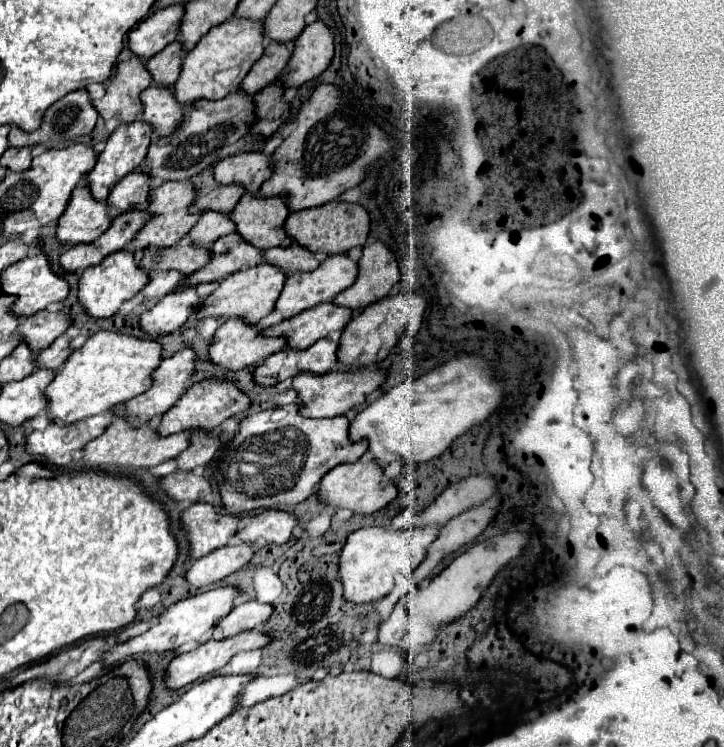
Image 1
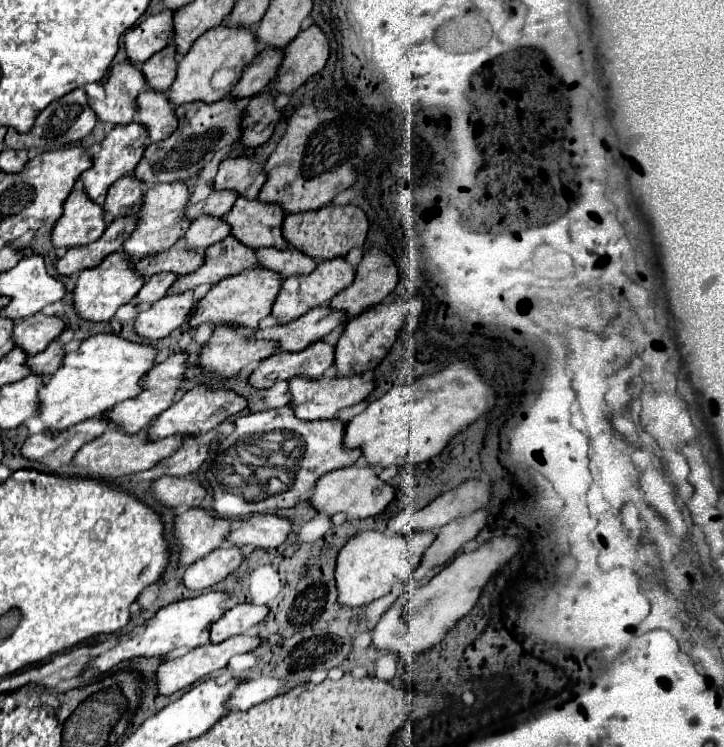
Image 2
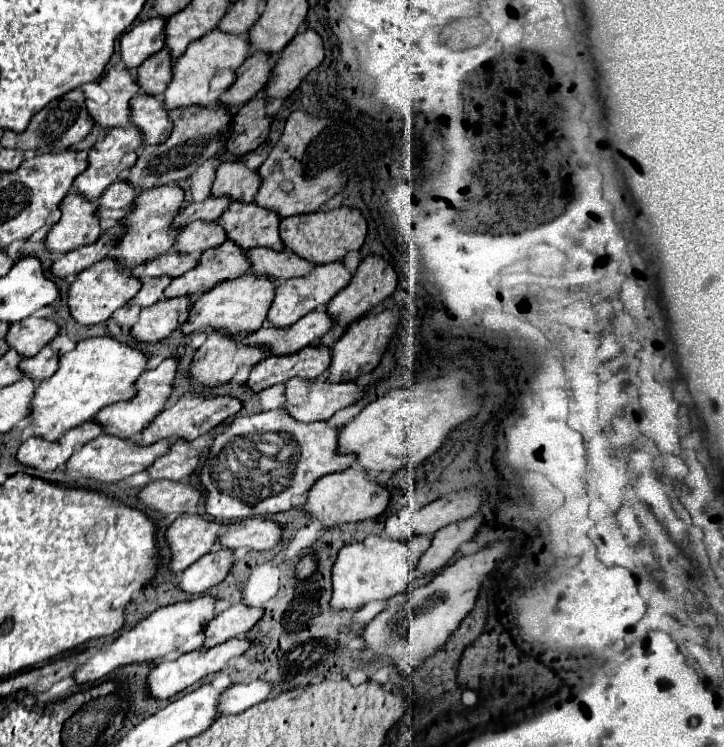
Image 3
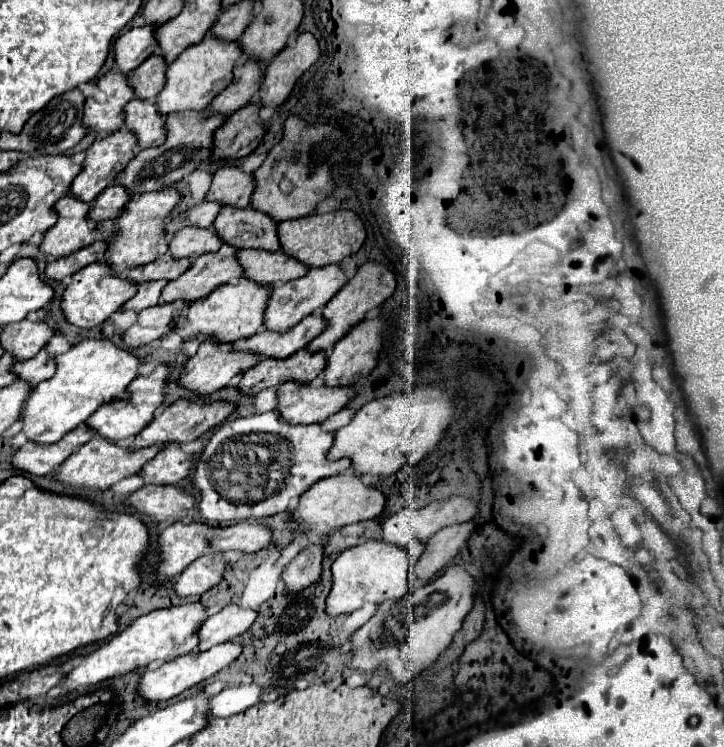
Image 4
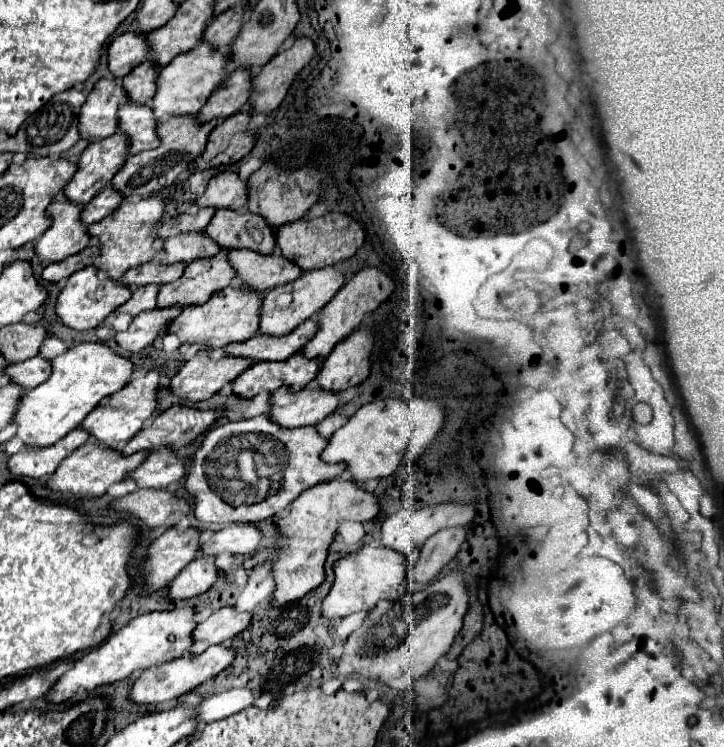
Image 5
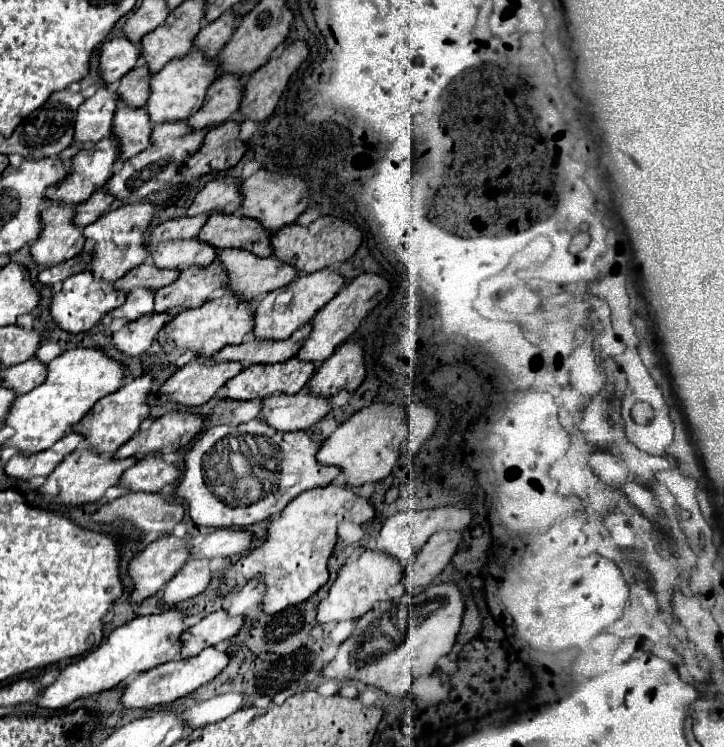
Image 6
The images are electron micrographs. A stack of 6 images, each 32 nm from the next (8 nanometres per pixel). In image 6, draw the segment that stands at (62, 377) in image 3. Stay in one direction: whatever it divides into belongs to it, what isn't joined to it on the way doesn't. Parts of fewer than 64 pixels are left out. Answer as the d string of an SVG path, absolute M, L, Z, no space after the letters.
M94 348L66 350L56 356L46 368L46 380L28 394L16 398L12 408L8 410L4 424L14 428L16 432L2 442L2 448L14 446L24 456L50 448L70 432L72 424L76 424L76 420L80 420L84 412L88 412L92 404L96 404L96 400L116 392L124 376L124 366L120 362L114 362L102 350Z

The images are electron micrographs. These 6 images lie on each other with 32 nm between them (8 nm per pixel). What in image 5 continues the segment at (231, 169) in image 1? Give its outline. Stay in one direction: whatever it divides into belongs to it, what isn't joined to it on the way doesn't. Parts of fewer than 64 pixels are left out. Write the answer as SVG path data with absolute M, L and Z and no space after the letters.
M220 172L218 176L210 178L204 194L196 200L196 208L234 208L234 212L246 210L246 180L234 172Z

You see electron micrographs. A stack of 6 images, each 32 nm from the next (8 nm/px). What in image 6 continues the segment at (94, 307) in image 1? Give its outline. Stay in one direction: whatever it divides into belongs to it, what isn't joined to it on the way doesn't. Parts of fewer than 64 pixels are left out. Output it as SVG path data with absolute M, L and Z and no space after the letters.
M80 272L80 274L74 274L70 278L66 278L62 282L62 288L60 292L56 292L52 296L52 302L50 302L50 318L54 320L54 324L68 332L68 334L80 334L80 332L88 332L94 324L98 324L98 320L124 304L124 298L126 294L124 292L116 292L112 284L108 284L106 280L96 280L92 276L92 272Z

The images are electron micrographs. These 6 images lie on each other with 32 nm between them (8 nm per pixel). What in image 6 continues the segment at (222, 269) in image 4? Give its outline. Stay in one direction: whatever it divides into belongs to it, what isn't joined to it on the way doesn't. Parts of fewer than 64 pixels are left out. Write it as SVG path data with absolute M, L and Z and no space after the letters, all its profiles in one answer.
M216 262L206 266L204 270L188 268L184 270L172 284L154 292L154 310L152 314L178 314L188 308L196 308L216 294L222 294L224 288L224 272Z

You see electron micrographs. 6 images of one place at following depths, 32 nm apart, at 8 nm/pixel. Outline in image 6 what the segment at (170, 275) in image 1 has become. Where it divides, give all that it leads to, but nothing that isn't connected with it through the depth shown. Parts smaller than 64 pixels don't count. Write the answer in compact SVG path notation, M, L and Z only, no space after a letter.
M136 288L136 292L128 294L126 302L120 308L108 312L108 316L110 318L126 318L128 322L134 322L136 318L152 312L152 304L154 304L152 298L154 298L152 290L144 292L144 288Z

